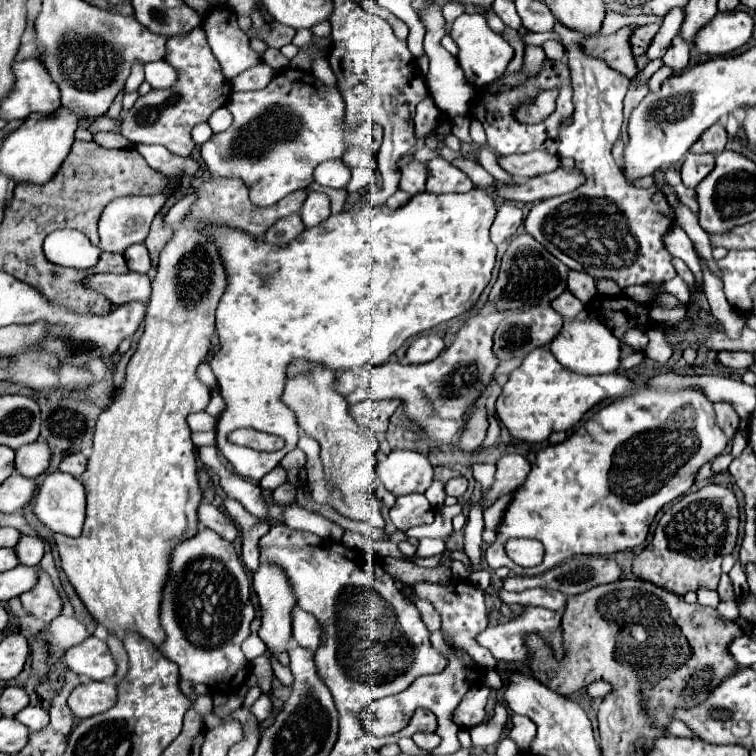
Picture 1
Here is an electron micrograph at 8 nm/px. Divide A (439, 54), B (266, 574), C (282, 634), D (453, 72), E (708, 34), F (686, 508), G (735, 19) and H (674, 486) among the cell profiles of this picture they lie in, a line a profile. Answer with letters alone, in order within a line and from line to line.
A D
B C
E G
F
H

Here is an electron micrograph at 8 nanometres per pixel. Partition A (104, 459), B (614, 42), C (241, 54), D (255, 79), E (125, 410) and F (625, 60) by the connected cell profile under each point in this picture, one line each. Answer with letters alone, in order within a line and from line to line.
A E
B F
C
D

